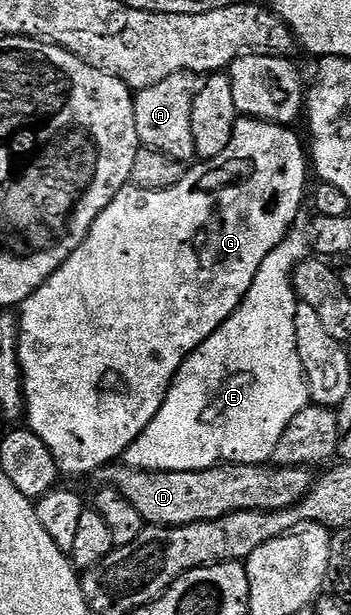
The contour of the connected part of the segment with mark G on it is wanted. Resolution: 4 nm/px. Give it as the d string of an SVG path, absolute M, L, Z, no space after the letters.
M243 116L232 131L232 143L228 143L228 147L224 147L224 151L220 151L220 155L212 160L187 168L184 179L180 179L176 187L164 191L148 191L126 184L118 192L116 199L112 199L112 203L108 203L108 207L100 211L84 243L80 243L80 247L76 247L72 255L68 255L65 263L22 302L17 318L18 367L22 371L24 421L30 430L40 435L40 439L44 439L48 451L52 451L52 459L56 459L59 474L93 474L104 466L117 462L125 454L126 448L142 434L144 427L152 423L156 411L160 411L170 384L174 382L174 376L178 374L188 355L195 353L237 311L244 295L248 295L248 287L252 287L252 279L256 279L256 271L260 271L260 263L264 263L271 251L290 236L295 228L294 220L302 209L302 200L305 197L307 200L308 197L308 153L304 148L303 138L301 141L293 131L293 128L274 121Z

